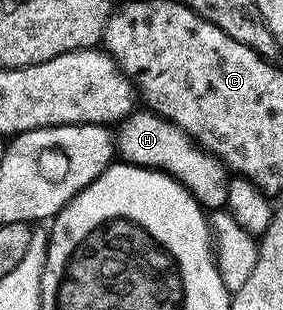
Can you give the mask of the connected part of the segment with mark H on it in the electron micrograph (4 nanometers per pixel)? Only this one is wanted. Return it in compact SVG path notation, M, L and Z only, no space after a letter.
M138 109L118 127L118 155L134 167L162 171L184 186L199 201L205 212L225 210L230 197L230 172L224 162L216 159L195 143L178 125L166 121L147 109Z

